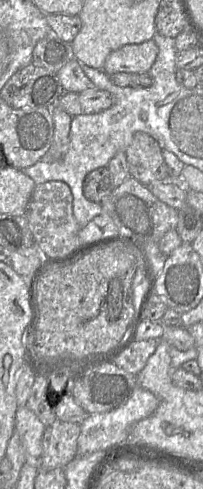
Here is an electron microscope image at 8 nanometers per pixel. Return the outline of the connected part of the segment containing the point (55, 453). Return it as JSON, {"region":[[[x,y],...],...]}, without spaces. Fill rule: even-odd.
{"region":[[[56,420],[45,428],[42,438],[40,469],[65,468],[76,456],[81,425]]]}

